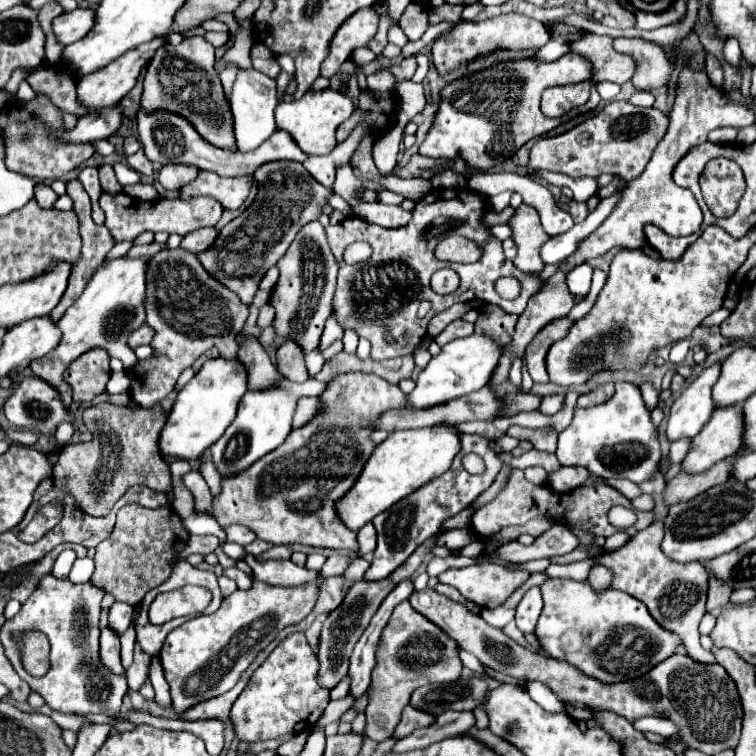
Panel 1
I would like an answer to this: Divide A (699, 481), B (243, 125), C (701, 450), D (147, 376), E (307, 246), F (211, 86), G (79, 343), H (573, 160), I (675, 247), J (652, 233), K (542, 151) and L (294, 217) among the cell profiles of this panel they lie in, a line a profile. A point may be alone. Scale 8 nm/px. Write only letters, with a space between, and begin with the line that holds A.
A
B
C
D
E
F
G
H K
I J
L

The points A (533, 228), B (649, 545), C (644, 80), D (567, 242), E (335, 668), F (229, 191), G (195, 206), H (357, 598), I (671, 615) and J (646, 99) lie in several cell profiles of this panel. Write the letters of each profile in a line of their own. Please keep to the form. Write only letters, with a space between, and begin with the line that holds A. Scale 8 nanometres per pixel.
A
B I
C
D
E H
F
G
J

